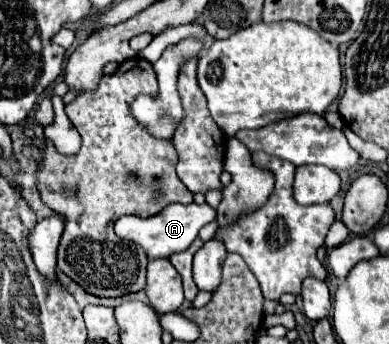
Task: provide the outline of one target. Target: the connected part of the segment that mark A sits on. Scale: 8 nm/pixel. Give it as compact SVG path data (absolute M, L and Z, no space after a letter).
M171 203L161 213L153 215L153 217L147 217L147 219L125 215L115 223L115 231L121 239L139 243L147 251L149 259L159 259L159 257L169 257L171 253L177 253L177 251L185 251L197 239L199 229L203 225L211 223L215 217L217 217L215 209L211 209L207 203L203 203L203 205Z

